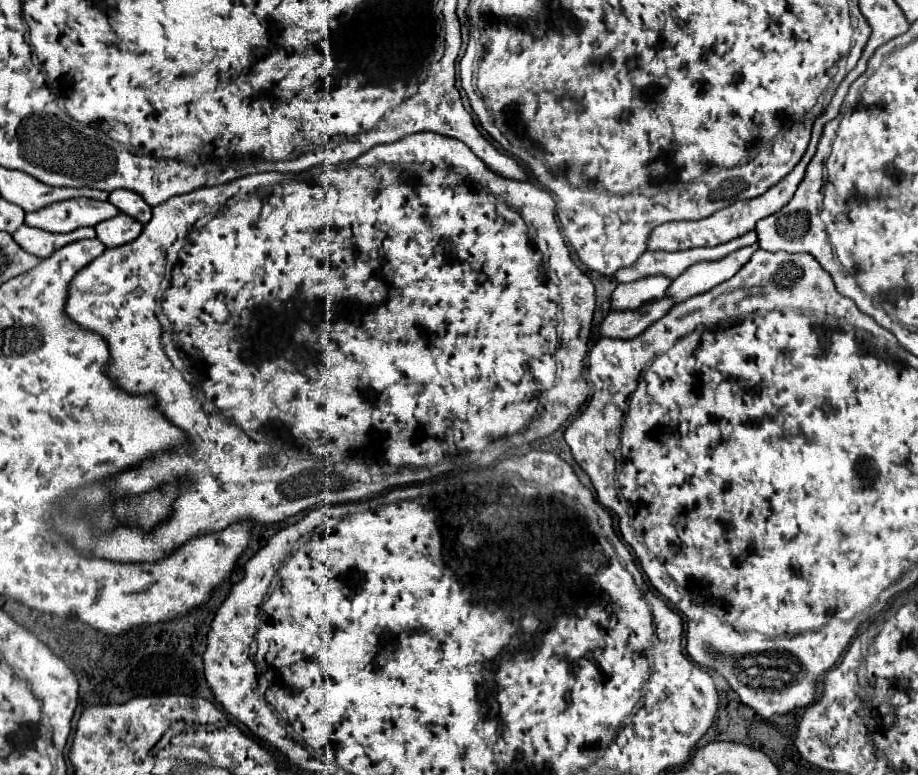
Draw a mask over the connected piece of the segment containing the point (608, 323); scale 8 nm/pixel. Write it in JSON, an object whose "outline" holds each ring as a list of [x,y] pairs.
{"outline":[[[662,298],[662,300],[656,300],[656,302],[644,304],[638,310],[610,312],[600,324],[600,336],[608,336],[608,338],[636,338],[652,322],[662,318],[672,306],[674,306],[674,302],[670,298]]]}

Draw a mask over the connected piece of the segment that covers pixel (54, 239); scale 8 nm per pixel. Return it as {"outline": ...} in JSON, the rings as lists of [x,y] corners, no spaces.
{"outline":[[[20,226],[12,238],[30,254],[38,256],[38,258],[48,258],[54,250],[76,242],[76,240],[84,240],[84,238],[96,238],[94,228],[78,228],[74,232],[66,232],[66,234],[52,234],[40,228],[30,228],[30,226]]]}

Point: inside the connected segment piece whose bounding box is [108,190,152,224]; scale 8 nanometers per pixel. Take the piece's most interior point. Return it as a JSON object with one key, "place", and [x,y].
{"place":[126,201]}

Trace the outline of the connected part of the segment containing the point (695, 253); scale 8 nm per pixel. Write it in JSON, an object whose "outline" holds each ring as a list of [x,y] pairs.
{"outline":[[[752,230],[752,232],[746,232],[746,234],[726,242],[726,244],[718,244],[712,248],[690,248],[690,250],[680,250],[680,252],[662,252],[662,250],[650,252],[648,250],[636,260],[634,266],[618,270],[614,276],[622,284],[634,282],[634,280],[640,280],[646,276],[666,276],[666,278],[674,280],[692,264],[698,264],[704,260],[720,260],[738,248],[754,244],[756,240],[758,240],[756,232]]]}

